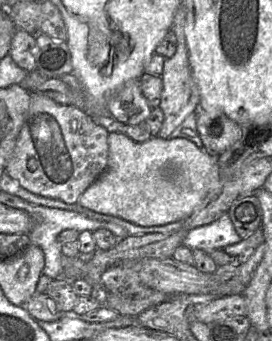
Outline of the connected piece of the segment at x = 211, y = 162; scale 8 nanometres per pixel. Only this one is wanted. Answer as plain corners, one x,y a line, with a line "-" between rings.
112,132
108,146
107,168
77,202
139,226
186,220
221,179
217,157
186,138
151,136
147,141
136,142
123,132

